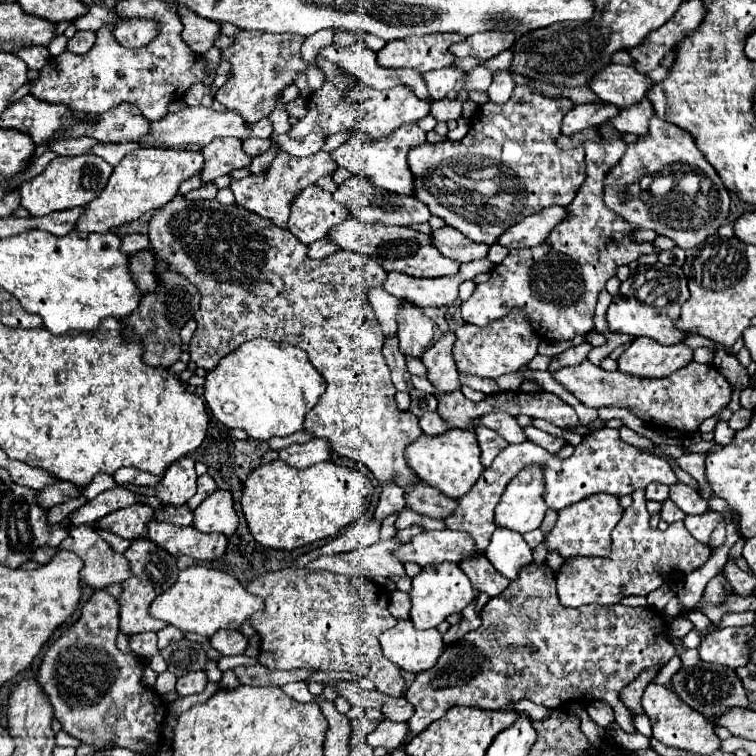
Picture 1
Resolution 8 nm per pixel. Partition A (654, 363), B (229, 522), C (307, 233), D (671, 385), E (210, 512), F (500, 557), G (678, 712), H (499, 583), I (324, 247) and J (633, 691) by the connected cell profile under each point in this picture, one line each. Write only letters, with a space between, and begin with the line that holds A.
A
B E
C
D
F
G
H
I
J

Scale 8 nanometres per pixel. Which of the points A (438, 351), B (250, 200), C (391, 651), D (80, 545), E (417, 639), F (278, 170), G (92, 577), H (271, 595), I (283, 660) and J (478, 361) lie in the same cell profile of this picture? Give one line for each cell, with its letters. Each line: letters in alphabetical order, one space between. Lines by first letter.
A
B F
C E
D G
H I
J

